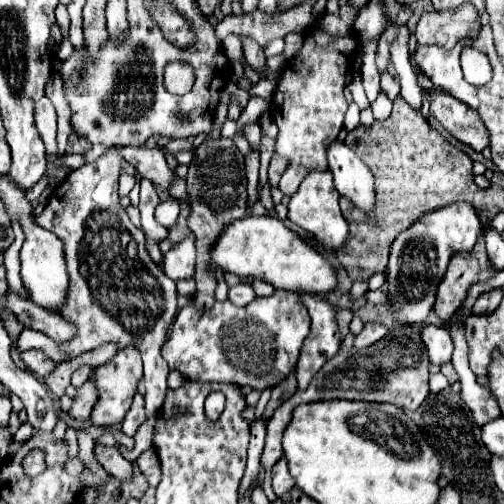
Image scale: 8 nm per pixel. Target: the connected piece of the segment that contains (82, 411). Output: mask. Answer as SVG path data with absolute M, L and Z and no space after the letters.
M87 380L83 386L77 388L79 392L75 394L75 404L69 410L69 414L73 418L89 418L93 406L97 404L97 386L93 384L93 380Z

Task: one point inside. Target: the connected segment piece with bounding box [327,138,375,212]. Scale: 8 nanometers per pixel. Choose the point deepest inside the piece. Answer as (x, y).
(353, 179)

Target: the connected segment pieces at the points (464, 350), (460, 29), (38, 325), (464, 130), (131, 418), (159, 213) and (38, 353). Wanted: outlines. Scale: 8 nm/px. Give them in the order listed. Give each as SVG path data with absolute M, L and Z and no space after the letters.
M455 324L451 338L455 342L455 352L453 352L453 366L461 382L461 398L469 406L475 422L483 426L485 422L491 422L493 418L501 416L499 406L495 396L489 392L486 386L481 386L471 372L468 360L468 345L463 334L463 324Z
M463 4L455 10L425 12L415 28L417 44L437 44L451 50L461 38L475 38L479 30L479 14L475 6Z
M7 292L5 300L5 306L13 310L15 318L23 322L27 328L45 332L55 342L65 342L73 336L73 326L69 326L69 322L65 322L59 314L49 312L39 304L33 304L29 298L23 298L17 292Z
M441 90L429 92L429 100L431 100L431 114L457 140L469 144L477 152L483 152L483 148L489 144L489 132L475 110L469 110L469 106L465 106L463 102L449 98L449 94L441 94Z
M137 392L137 394L135 394L135 398L133 398L133 404L131 404L131 408L129 408L129 412L125 414L125 418L123 418L123 422L121 422L123 432L125 432L127 436L133 436L133 434L135 434L135 430L143 424L143 420L145 420L143 396Z
M169 198L167 202L161 202L155 210L157 222L163 224L165 228L171 228L175 224L177 216L179 216L179 200L175 200L175 198Z
M27 350L21 356L23 356L23 362L41 378L49 376L51 370L57 366L57 362L51 360L43 350Z

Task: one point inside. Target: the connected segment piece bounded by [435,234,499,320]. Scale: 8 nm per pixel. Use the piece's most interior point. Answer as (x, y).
(465, 269)

